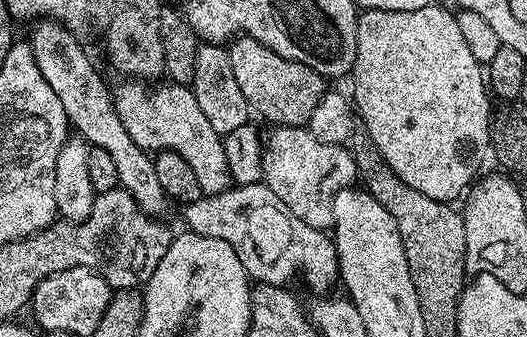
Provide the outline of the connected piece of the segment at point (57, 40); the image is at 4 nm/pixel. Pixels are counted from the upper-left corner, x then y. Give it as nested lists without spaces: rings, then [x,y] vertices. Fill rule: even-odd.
[[[39,20],[32,26],[35,27],[31,30],[29,45],[33,58],[37,60],[37,68],[41,68],[41,76],[45,76],[45,82],[53,88],[55,98],[61,100],[70,129],[88,146],[105,148],[105,152],[109,152],[117,168],[119,186],[133,196],[135,203],[145,213],[163,216],[169,207],[169,199],[165,188],[161,188],[157,181],[155,159],[148,151],[137,148],[137,144],[133,144],[133,136],[125,132],[125,124],[121,124],[121,116],[117,116],[115,111],[112,87],[107,87],[106,80],[99,75],[90,56],[75,39],[78,38],[76,31],[50,20]]]

